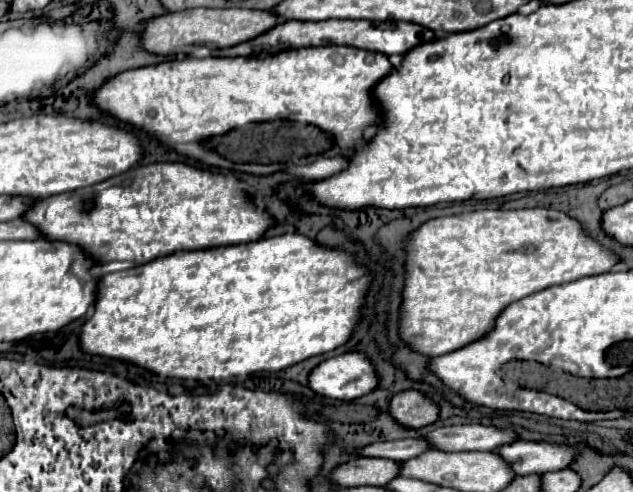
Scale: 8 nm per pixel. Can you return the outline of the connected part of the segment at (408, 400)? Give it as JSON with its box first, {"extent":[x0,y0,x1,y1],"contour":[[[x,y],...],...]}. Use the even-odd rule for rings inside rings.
{"extent":[389,390,439,428],"contour":[[[419,390],[397,392],[391,398],[389,412],[407,428],[421,428],[439,420],[439,406]]]}

